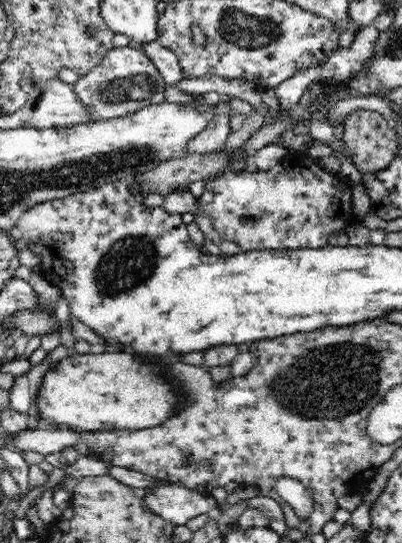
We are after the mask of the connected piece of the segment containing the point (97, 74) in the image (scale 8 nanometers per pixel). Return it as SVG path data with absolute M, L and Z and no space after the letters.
M131 44L125 47L114 47L101 61L100 66L79 78L73 88L77 98L91 112L89 122L97 122L125 116L149 105L165 102L166 84L157 70L155 60L143 47Z

